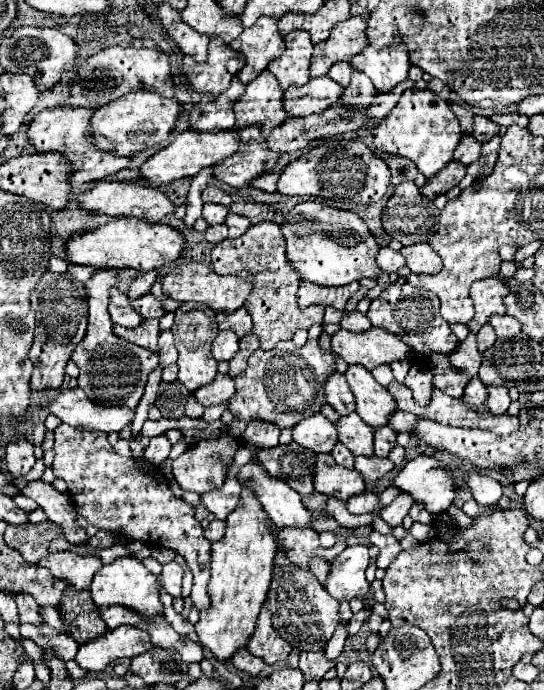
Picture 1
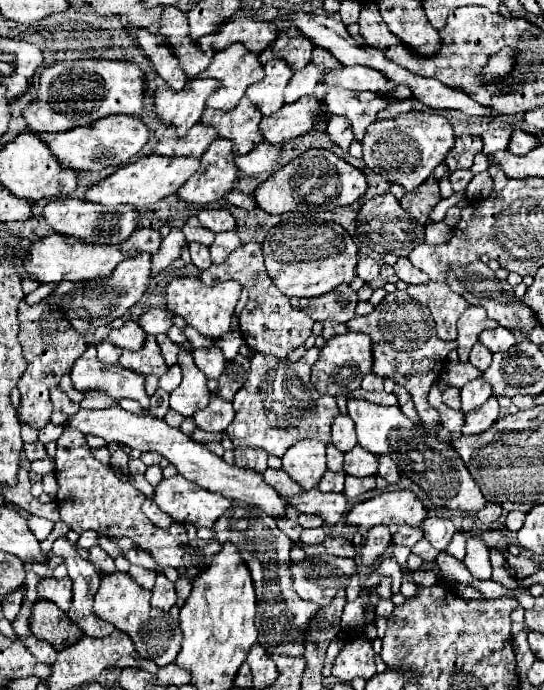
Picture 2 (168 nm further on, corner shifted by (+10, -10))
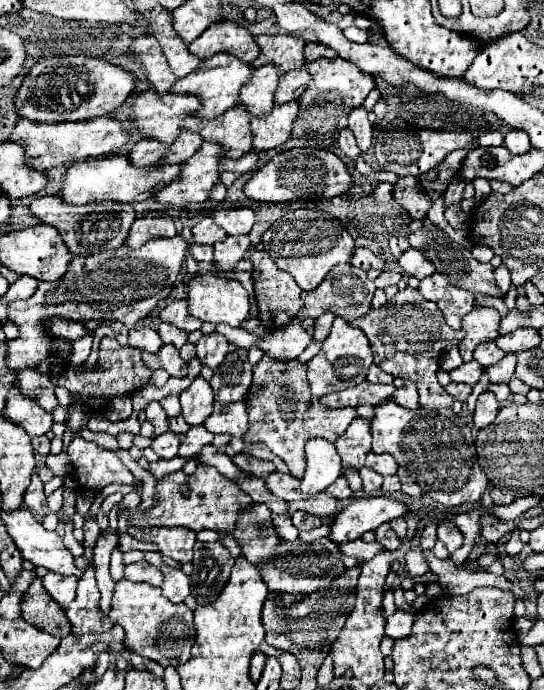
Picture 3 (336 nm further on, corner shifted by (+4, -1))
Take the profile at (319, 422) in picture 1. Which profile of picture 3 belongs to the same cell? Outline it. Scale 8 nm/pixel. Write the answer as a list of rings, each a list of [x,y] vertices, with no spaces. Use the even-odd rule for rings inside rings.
[[[314,437],[306,443],[306,471],[302,475],[302,493],[314,495],[324,491],[342,475],[342,463],[334,443]]]

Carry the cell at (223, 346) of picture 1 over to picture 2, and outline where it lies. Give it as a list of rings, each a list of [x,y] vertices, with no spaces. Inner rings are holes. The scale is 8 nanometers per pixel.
[[[218,346],[210,348],[196,348],[192,352],[196,366],[208,376],[208,378],[218,378],[226,366],[226,358]]]

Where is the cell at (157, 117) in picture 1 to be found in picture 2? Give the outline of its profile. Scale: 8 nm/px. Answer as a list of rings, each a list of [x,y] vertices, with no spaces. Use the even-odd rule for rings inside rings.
[[[110,116],[98,122],[90,122],[90,126],[78,126],[60,134],[38,134],[42,142],[48,144],[54,158],[70,170],[102,170],[102,168],[118,168],[134,158],[142,146],[148,142],[148,128],[138,116]]]

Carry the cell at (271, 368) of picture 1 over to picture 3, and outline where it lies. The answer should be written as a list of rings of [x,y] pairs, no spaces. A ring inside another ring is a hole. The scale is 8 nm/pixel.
[[[264,355],[254,367],[254,379],[250,391],[244,399],[248,409],[248,431],[244,433],[244,445],[266,445],[272,453],[276,453],[288,467],[294,477],[302,477],[304,473],[304,443],[312,437],[322,437],[328,441],[336,441],[344,429],[356,417],[352,407],[328,409],[320,403],[318,397],[312,395],[308,379],[306,379],[306,363],[298,359],[278,361],[270,355]]]

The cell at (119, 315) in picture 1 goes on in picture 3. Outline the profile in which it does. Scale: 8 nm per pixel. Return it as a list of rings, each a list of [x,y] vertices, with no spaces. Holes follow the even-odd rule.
[[[134,327],[128,333],[128,345],[150,351],[150,353],[156,353],[162,347],[162,341],[160,341],[160,335],[156,333],[156,329],[152,329],[152,327]]]

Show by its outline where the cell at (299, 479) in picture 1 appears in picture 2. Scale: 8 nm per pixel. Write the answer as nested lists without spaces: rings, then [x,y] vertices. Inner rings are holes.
[[[290,506],[286,508],[286,518],[290,518],[290,520],[298,522],[298,524],[300,524],[302,528],[318,528],[318,526],[322,526],[322,520],[320,520],[318,516],[308,516],[308,514],[300,514],[300,512],[292,510]]]

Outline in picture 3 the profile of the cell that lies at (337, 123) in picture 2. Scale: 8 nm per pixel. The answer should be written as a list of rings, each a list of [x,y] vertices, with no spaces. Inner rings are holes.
[[[348,127],[340,131],[338,147],[340,147],[340,149],[342,149],[342,153],[344,153],[344,155],[348,155],[350,159],[356,159],[356,157],[360,155],[360,149],[358,149],[358,145],[356,145],[356,141],[354,141],[354,137],[352,137],[352,131],[350,131]]]

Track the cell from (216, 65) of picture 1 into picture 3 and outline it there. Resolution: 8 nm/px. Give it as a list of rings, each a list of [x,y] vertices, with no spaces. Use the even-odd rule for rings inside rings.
[[[148,89],[136,97],[134,103],[134,121],[138,129],[144,131],[144,137],[158,139],[162,143],[174,143],[176,137],[182,133],[182,123],[186,117],[190,117],[198,107],[200,107],[200,97],[198,95],[176,95],[176,93],[156,93],[156,89]]]

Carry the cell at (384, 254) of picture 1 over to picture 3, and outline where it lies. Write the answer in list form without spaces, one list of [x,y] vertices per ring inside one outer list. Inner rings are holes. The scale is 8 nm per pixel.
[[[356,249],[356,257],[352,259],[352,265],[360,267],[364,271],[370,271],[370,269],[384,271],[384,261],[376,253],[372,253],[370,249]]]

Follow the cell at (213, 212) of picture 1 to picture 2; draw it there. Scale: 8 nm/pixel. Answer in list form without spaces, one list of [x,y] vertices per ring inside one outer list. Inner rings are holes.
[[[192,216],[186,222],[186,226],[182,228],[182,232],[184,232],[184,236],[186,236],[188,242],[198,242],[198,244],[204,244],[204,246],[210,246],[214,242],[214,234],[210,230],[202,228],[196,216]]]

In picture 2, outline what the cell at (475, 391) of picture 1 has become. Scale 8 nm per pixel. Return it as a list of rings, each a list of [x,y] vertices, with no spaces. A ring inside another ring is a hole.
[[[482,378],[470,380],[462,388],[462,412],[470,412],[482,406],[482,402],[486,402],[490,396],[492,396],[492,386],[488,382],[482,382]]]

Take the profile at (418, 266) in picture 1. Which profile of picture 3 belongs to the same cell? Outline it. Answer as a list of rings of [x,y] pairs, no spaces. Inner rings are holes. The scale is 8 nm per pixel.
[[[412,247],[402,253],[398,263],[406,275],[414,275],[416,279],[424,279],[436,271],[434,265],[418,249],[412,249]]]

